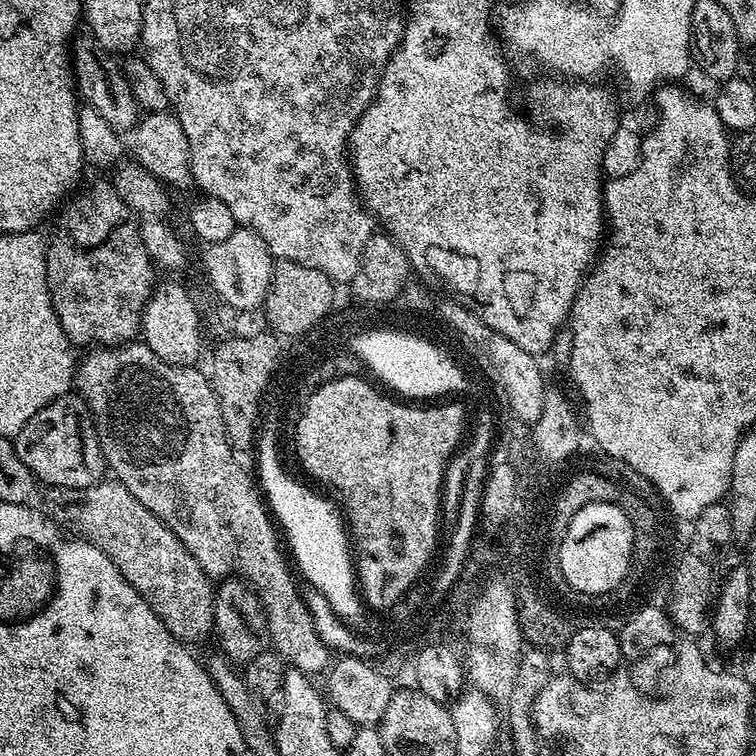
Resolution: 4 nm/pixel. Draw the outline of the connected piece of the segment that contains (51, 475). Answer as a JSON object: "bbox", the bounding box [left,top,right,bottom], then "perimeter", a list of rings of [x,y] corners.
{"bbox":[14,394,106,488],"perimeter":[[[69,394],[60,396],[56,403],[47,404],[44,408],[22,426],[22,430],[14,437],[16,453],[22,462],[36,475],[37,481],[41,485],[54,488],[81,488],[97,484],[106,472],[106,454],[100,449],[100,439],[96,437],[95,423],[79,395]]]}

